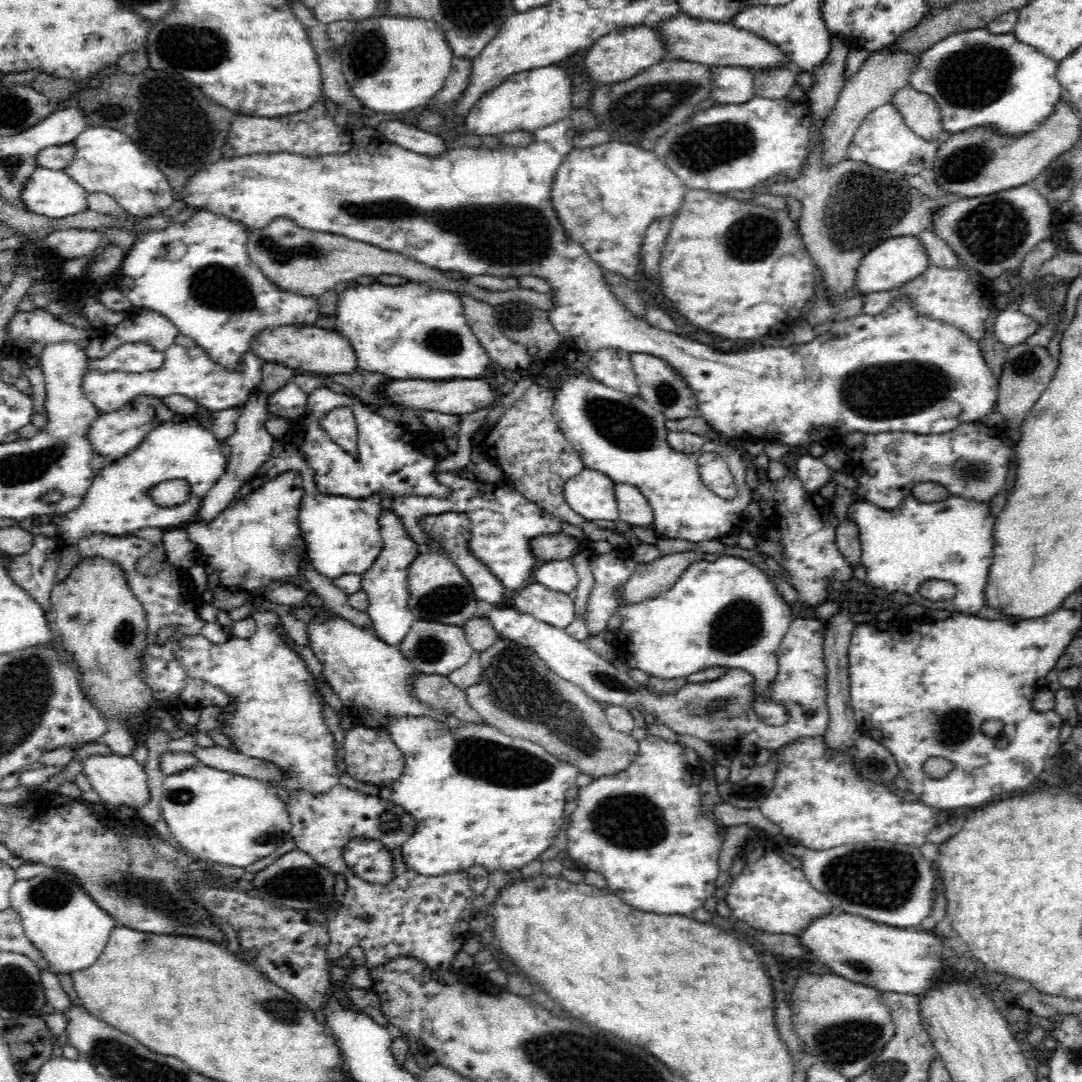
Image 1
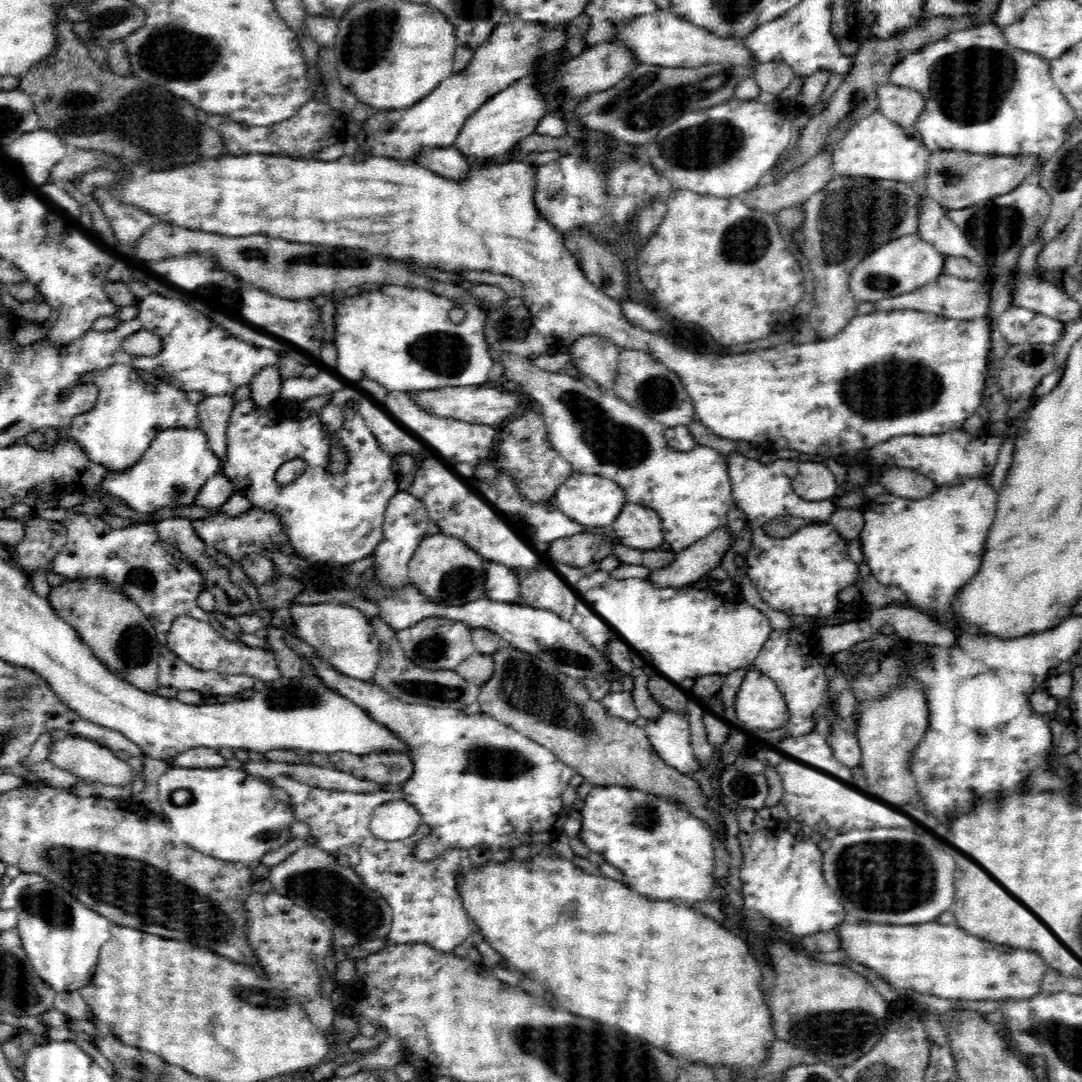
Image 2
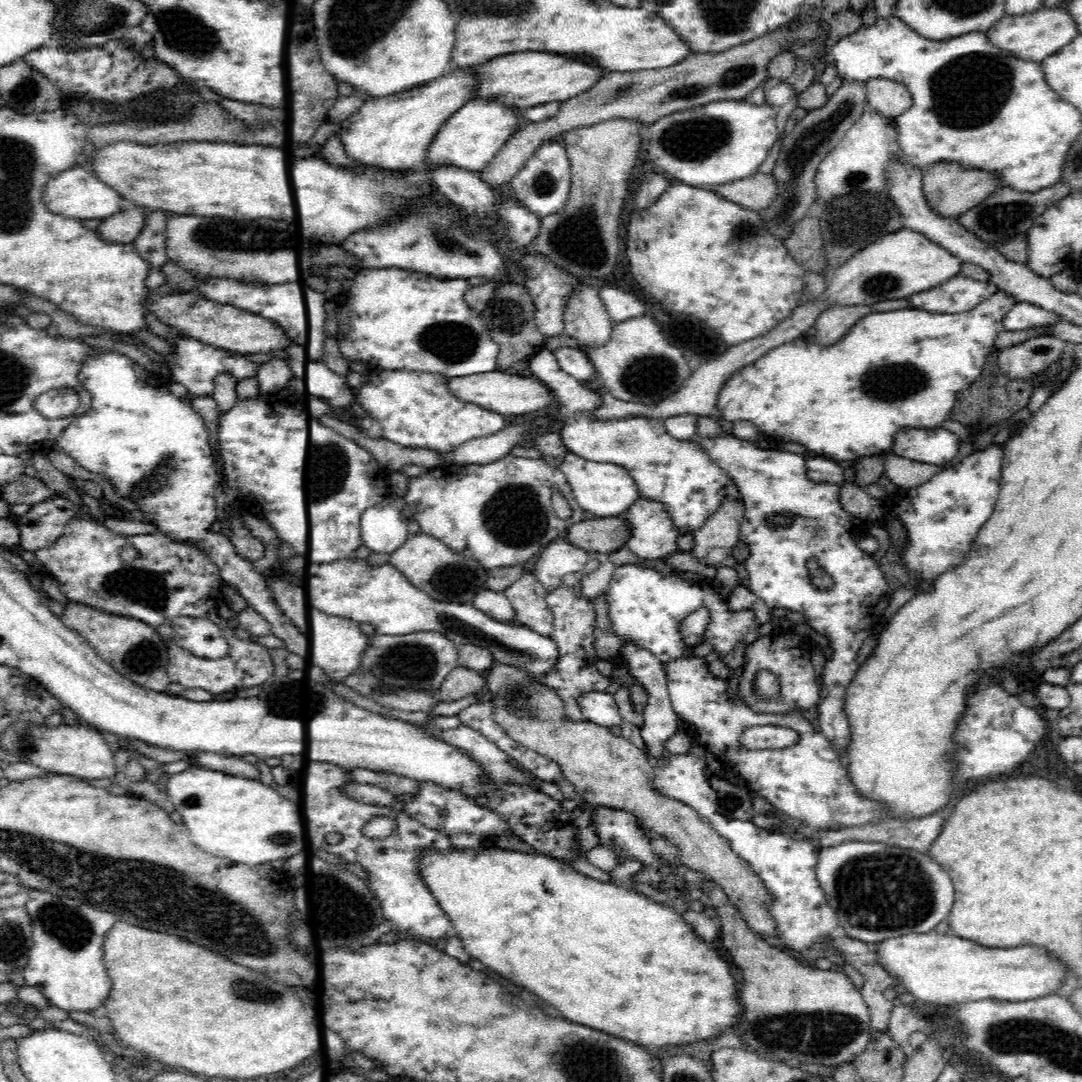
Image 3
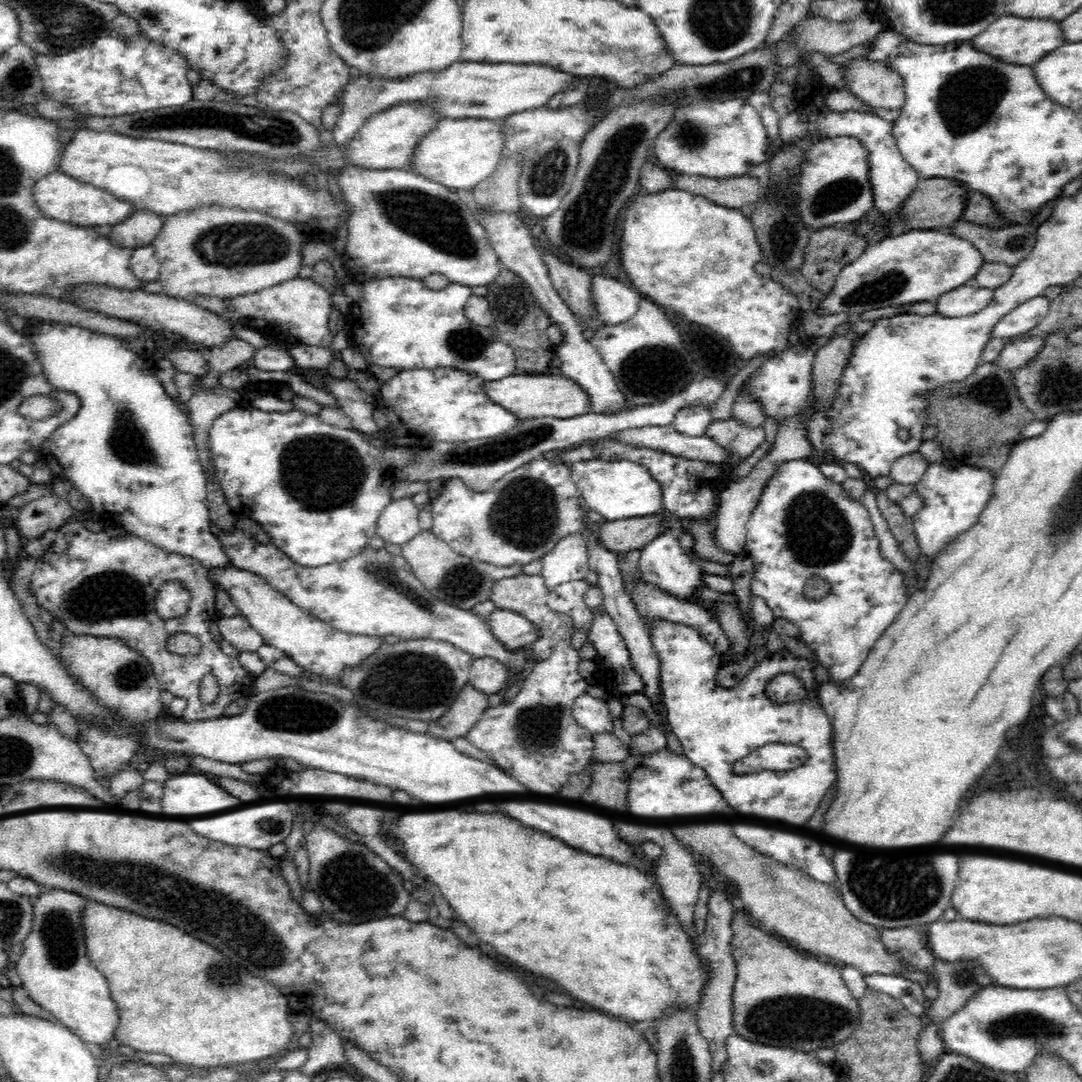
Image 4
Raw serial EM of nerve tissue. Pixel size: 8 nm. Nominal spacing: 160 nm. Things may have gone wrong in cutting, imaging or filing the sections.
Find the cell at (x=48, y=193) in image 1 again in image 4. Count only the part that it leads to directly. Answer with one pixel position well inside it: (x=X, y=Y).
(x=77, y=204)

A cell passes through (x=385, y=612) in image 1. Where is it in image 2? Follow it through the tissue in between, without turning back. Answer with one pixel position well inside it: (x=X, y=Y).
(x=406, y=523)

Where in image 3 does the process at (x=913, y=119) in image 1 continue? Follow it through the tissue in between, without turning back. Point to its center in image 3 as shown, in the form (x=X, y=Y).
(x=892, y=98)

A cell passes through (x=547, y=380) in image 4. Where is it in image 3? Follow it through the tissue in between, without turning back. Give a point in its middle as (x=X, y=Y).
(x=504, y=394)

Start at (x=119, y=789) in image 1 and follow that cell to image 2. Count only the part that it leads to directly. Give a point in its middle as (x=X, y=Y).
(x=79, y=756)

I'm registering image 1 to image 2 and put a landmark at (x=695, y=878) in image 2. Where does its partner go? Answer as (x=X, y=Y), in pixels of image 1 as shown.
(x=689, y=885)

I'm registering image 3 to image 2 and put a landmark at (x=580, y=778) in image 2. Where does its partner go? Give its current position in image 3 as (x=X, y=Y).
(x=569, y=785)

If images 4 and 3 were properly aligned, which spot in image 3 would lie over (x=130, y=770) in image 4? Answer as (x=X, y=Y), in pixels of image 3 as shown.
(x=141, y=756)

